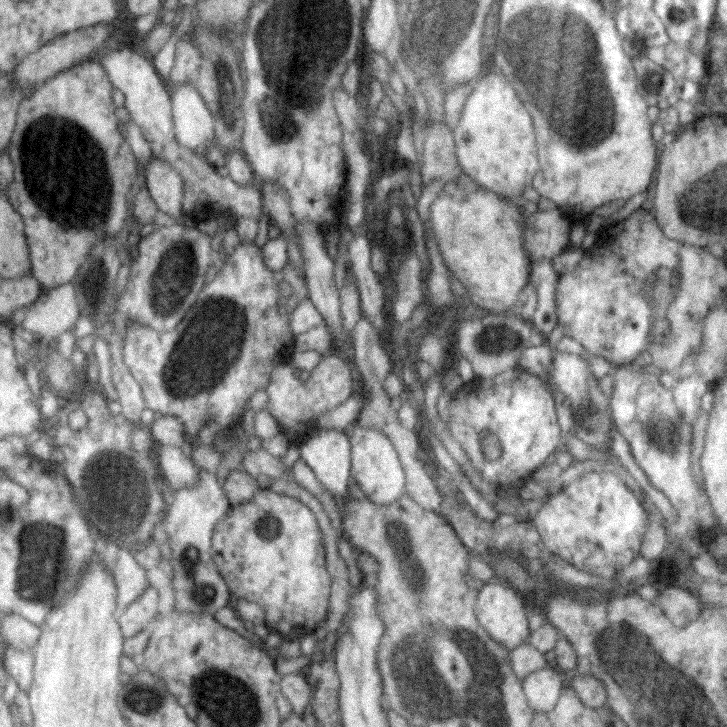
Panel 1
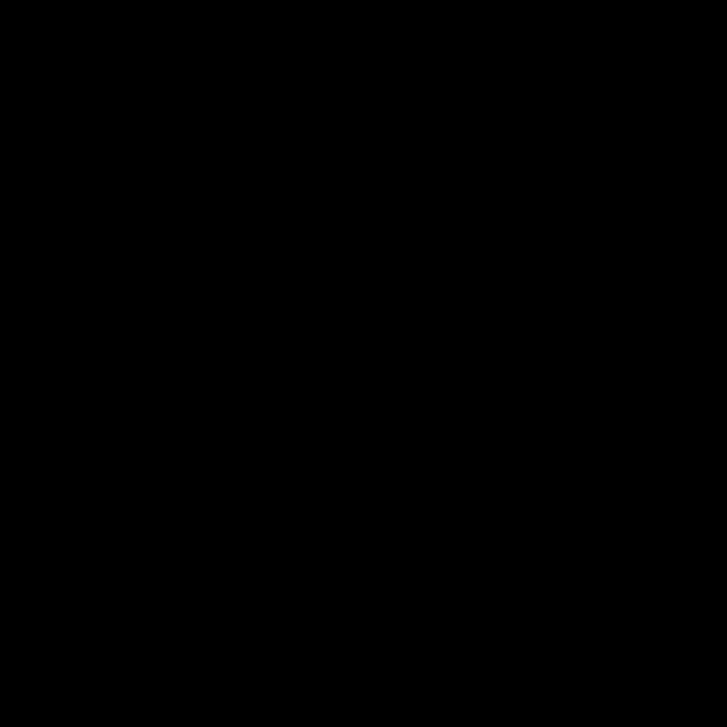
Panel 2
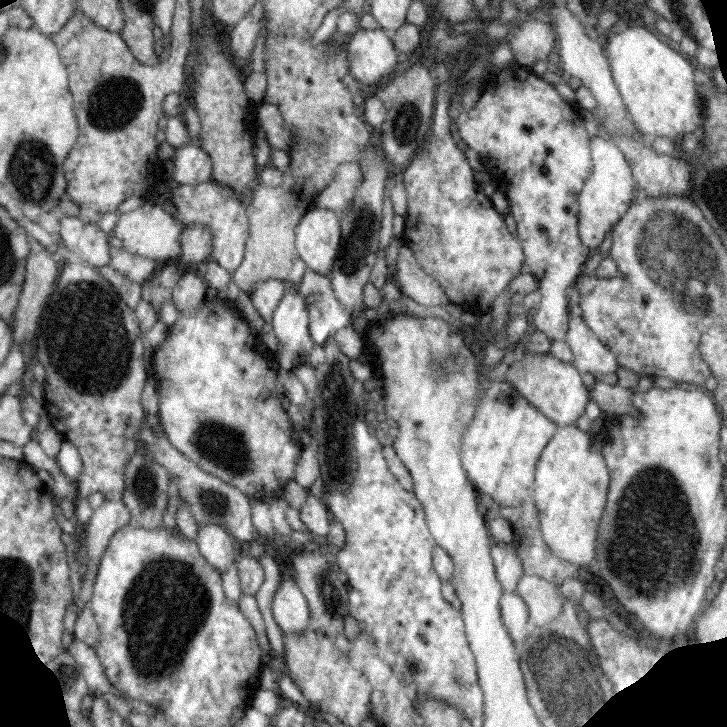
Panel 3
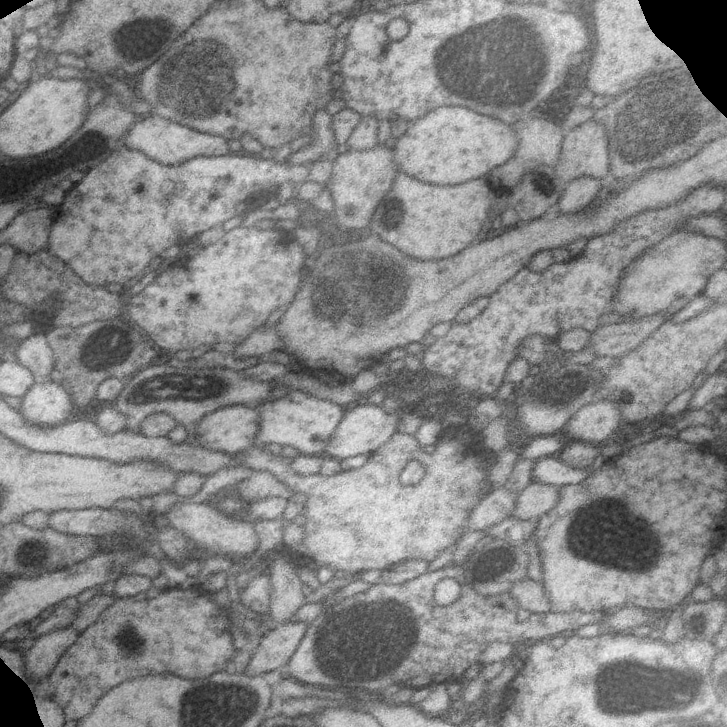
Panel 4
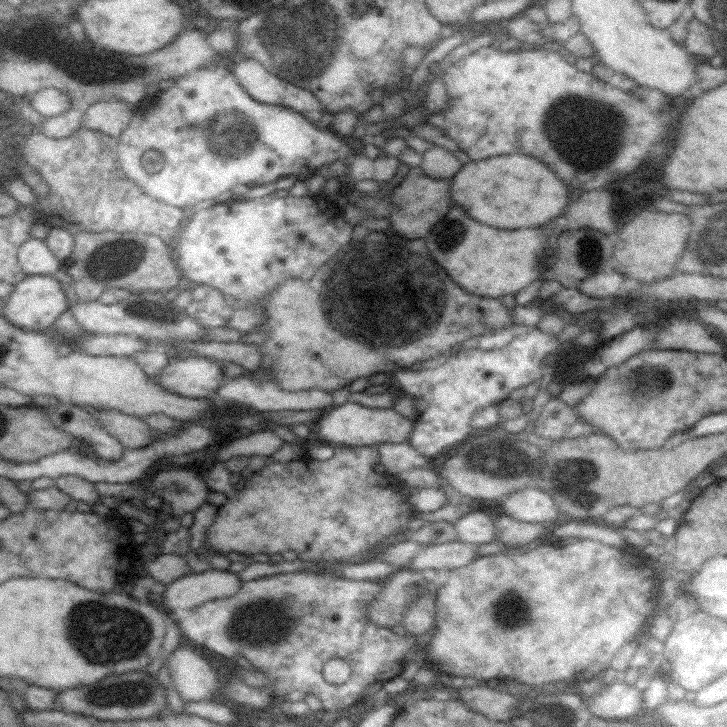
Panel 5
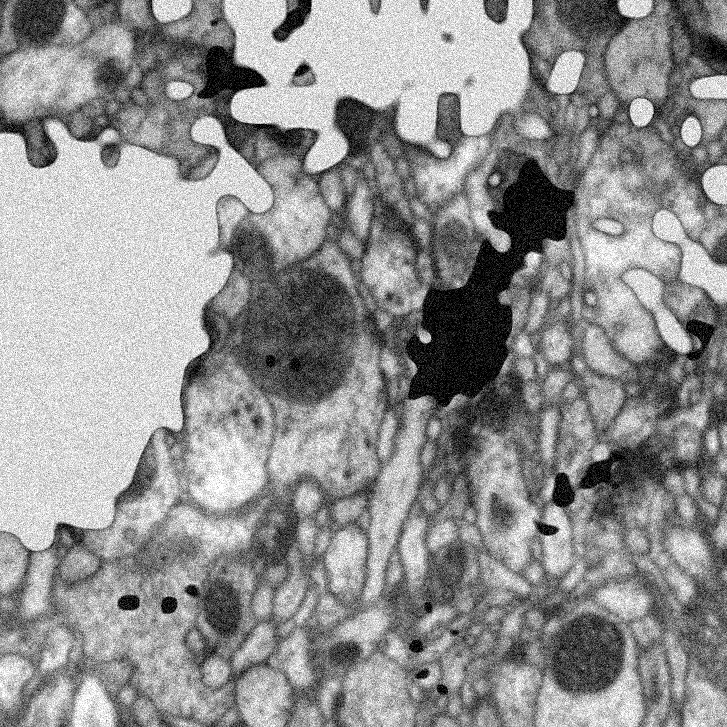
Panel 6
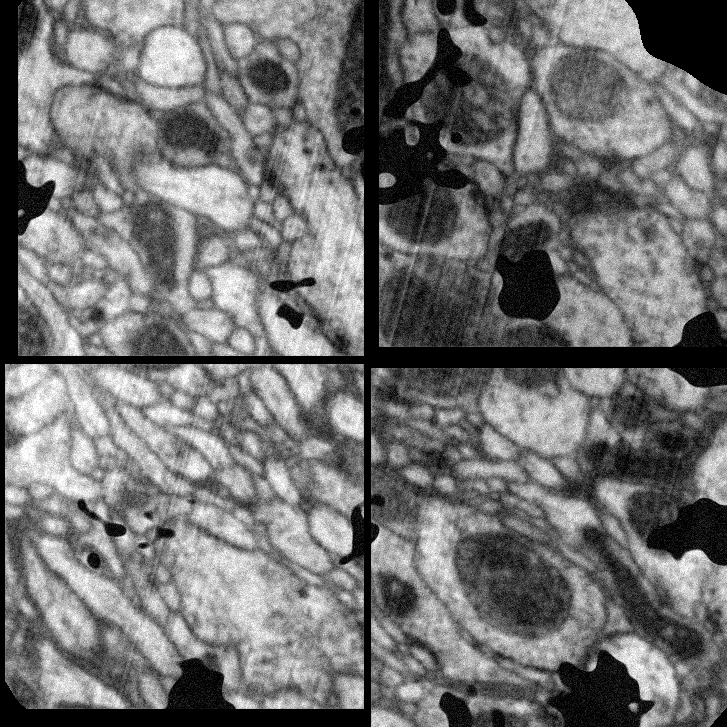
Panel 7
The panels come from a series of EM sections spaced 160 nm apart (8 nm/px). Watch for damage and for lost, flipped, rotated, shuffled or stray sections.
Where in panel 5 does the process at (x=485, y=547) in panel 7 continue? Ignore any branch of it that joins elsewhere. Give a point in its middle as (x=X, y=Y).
(x=639, y=404)

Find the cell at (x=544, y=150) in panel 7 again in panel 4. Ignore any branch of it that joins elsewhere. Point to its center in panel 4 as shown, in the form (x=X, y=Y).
(x=172, y=145)

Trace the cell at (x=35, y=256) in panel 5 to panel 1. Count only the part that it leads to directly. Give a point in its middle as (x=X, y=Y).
(x=540, y=688)

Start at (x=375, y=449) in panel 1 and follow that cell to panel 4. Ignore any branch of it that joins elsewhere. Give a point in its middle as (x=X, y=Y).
(x=232, y=431)

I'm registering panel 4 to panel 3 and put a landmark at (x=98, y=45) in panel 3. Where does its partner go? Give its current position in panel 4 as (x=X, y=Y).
(x=77, y=663)

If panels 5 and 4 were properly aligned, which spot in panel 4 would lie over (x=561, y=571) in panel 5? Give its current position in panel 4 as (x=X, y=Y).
(x=622, y=487)

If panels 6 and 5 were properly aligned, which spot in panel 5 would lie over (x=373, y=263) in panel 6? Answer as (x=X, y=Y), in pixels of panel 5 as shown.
(x=464, y=357)

